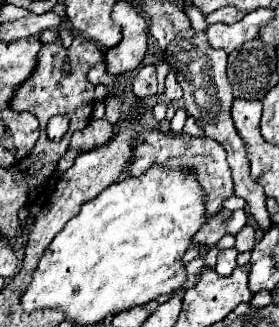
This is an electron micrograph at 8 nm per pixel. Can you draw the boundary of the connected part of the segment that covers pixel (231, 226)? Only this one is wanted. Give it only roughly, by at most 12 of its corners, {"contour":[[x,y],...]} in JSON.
{"contour":[[244,209],[226,219],[226,233],[236,235],[246,225]]}

